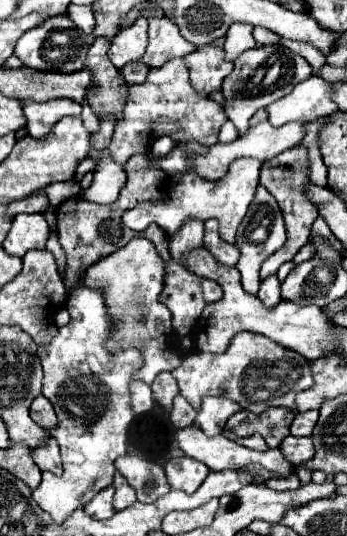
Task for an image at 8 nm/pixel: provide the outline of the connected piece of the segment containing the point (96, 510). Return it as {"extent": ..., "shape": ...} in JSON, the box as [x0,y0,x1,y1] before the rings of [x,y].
{"extent":[83,487,115,519],"shape":[[[107,487],[103,491],[99,491],[85,507],[83,511],[93,517],[93,519],[109,519],[115,515],[113,511],[113,487]]]}

